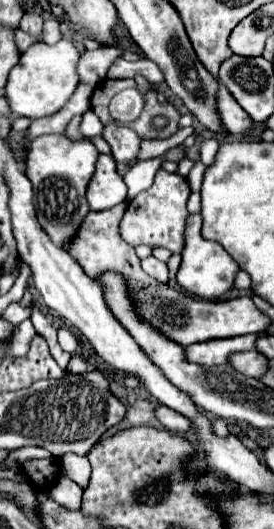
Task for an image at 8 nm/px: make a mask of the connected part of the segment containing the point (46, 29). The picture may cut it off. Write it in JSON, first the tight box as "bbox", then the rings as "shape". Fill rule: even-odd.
{"bbox":[43,17,63,45],"shape":[[[47,17],[43,25],[43,41],[47,45],[55,45],[59,39],[63,39],[63,33],[59,31],[59,19],[57,17]]]}

